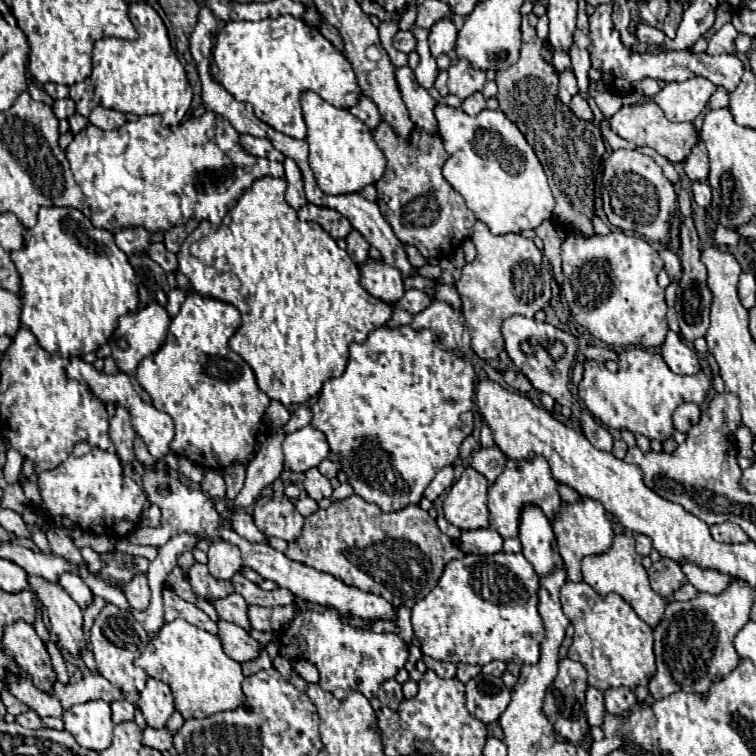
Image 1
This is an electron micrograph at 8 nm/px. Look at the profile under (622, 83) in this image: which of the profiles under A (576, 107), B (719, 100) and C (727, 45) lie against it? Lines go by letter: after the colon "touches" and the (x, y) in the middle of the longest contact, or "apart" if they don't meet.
A: apart
B: touches (723, 88)
C: touches (719, 54)

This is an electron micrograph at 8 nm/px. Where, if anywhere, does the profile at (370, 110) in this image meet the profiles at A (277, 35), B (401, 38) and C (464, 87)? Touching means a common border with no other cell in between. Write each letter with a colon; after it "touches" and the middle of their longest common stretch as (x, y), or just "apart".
A: touches (356, 102)
B: apart
C: apart

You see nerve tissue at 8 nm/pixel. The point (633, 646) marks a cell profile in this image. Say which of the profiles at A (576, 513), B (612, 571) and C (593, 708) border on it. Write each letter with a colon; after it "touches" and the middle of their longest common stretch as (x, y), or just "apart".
A: touches (574, 580)
B: touches (621, 598)
C: touches (596, 688)

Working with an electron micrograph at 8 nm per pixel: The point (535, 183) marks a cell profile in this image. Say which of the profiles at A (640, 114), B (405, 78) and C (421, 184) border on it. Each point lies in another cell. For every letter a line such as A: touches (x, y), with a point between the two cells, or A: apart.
A: apart
B: touches (435, 117)
C: touches (449, 182)

